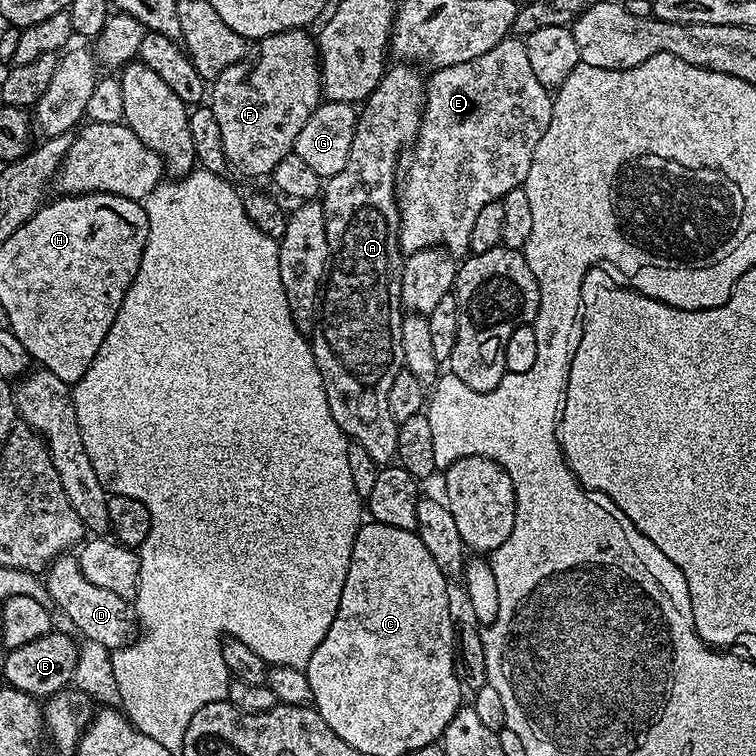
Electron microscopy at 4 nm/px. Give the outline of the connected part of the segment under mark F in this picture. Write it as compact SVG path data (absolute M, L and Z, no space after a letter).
M286 28L278 34L270 34L263 36L255 45L256 57L252 60L252 65L248 68L248 73L244 76L243 63L234 66L226 66L226 70L222 70L222 74L217 76L210 84L210 107L214 118L218 122L218 130L222 134L222 146L224 147L224 159L229 165L232 164L240 172L245 172L248 176L264 176L271 177L274 166L278 166L278 162L282 162L282 158L286 158L293 151L296 139L298 138L298 130L302 130L302 126L306 126L306 122L310 118L310 114L322 102L322 73L320 71L320 58L318 55L318 44L308 30L304 28Z

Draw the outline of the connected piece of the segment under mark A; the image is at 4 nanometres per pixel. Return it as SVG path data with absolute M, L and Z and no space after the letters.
M398 62L393 66L385 71L378 86L359 109L354 142L350 146L350 158L346 158L346 166L342 166L338 174L327 177L322 188L330 267L322 288L316 326L310 336L312 353L324 379L326 398L330 402L330 414L334 414L334 422L338 422L351 443L366 446L366 450L370 450L370 458L374 458L378 466L391 465L397 459L398 424L390 414L388 399L394 378L404 368L402 322L405 313L400 303L400 207L396 204L398 165L401 163L400 151L404 147L405 151L420 131L426 87L425 77L420 77L419 67L407 62Z

